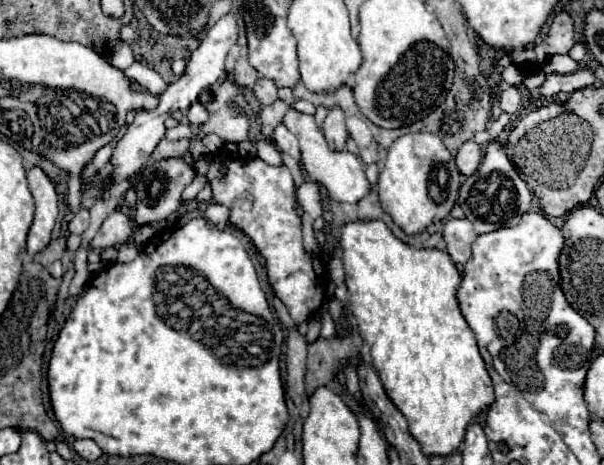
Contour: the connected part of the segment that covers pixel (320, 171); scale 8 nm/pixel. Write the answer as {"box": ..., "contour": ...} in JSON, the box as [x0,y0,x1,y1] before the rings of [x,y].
{"box":[282,109,370,203],"contour":[[[290,109],[282,123],[294,133],[298,135],[298,141],[300,141],[300,149],[302,149],[302,155],[304,155],[304,167],[306,167],[306,173],[310,179],[318,181],[320,185],[324,185],[328,189],[328,195],[332,201],[346,201],[346,203],[358,203],[368,191],[370,191],[370,183],[364,175],[364,163],[348,153],[348,151],[330,151],[328,145],[326,145],[326,139],[322,135],[322,131],[316,127],[314,123],[314,117],[312,115],[304,115],[296,109]]]}

